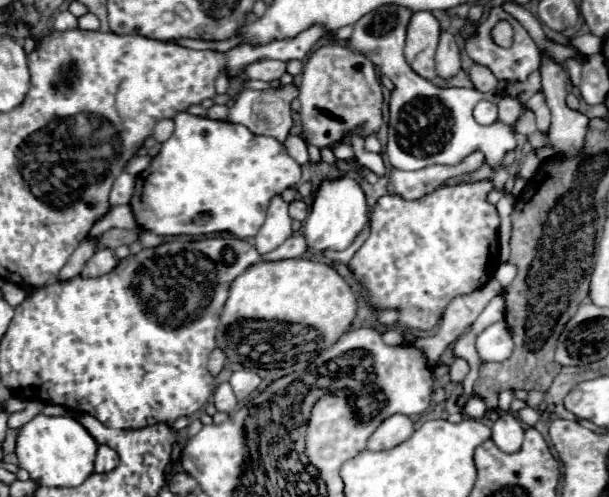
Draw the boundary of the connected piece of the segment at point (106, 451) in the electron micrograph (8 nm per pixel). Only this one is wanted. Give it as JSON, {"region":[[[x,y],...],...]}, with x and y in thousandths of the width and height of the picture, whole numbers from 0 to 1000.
{"region":[[[167,893],[161,901],[161,913],[158,913],[158,930],[154,930],[154,942],[158,950],[181,950],[194,938],[194,913],[190,905],[184,905],[181,897]]]}

